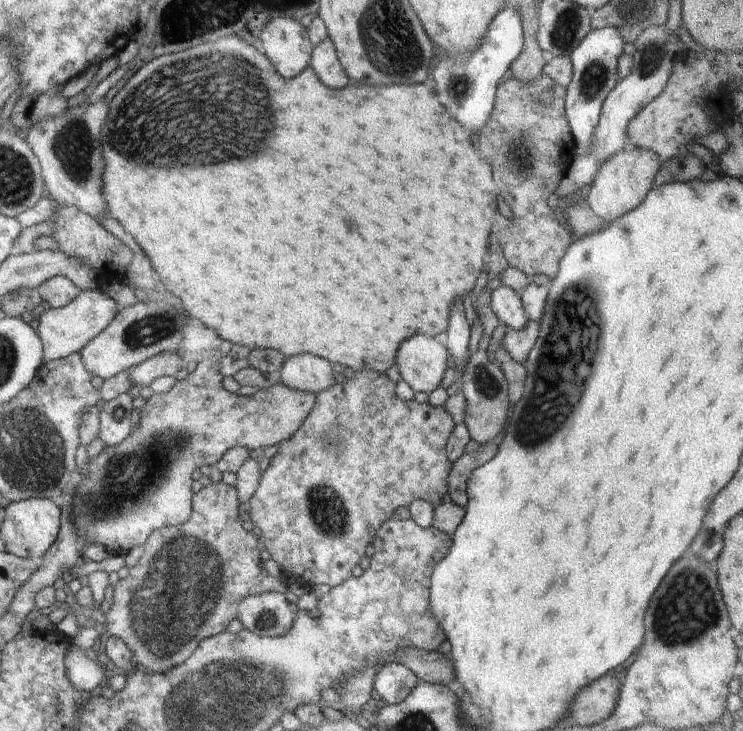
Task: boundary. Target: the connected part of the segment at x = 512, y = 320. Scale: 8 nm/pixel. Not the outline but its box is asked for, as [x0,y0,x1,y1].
[492,285,529,330]

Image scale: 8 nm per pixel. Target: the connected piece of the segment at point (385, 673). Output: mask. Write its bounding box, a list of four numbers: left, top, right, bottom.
[373,661,417,705]

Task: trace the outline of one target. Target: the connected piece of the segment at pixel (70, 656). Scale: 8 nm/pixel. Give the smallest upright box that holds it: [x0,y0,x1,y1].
[65,642,106,692]

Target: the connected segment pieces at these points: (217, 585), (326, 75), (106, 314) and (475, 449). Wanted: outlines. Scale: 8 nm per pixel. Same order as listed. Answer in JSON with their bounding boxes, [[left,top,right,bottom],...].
[[101,481,286,673],[310,37,350,90],[36,291,119,360],[447,440,497,509]]

